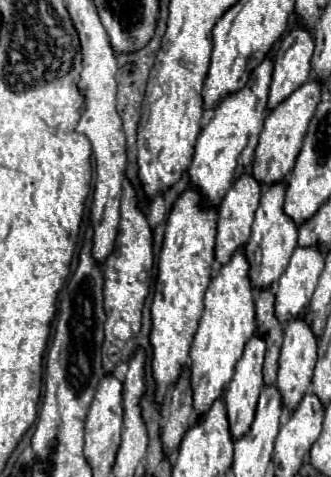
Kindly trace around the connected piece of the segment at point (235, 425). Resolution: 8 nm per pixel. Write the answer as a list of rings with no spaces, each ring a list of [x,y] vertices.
[[[255,334],[245,344],[243,356],[235,366],[235,374],[225,388],[227,418],[229,418],[231,434],[235,440],[243,436],[253,424],[257,398],[263,386],[265,350],[267,350],[267,344],[263,342],[263,336]]]

